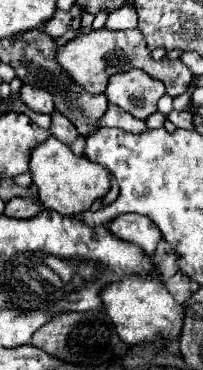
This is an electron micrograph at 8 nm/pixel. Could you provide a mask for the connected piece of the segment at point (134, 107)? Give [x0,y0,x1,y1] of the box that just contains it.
[105,70,165,120]

